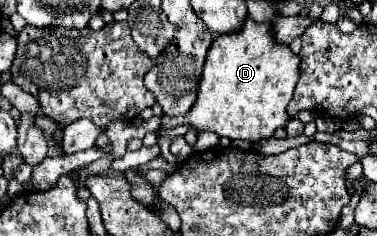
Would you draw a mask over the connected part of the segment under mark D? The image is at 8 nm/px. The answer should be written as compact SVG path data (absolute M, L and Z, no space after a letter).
M247 17L239 31L215 37L207 53L193 111L185 117L163 115L161 129L191 125L197 131L215 131L219 137L259 141L269 139L277 127L285 127L289 121L285 109L301 75L301 57L287 45L277 43L271 25L273 21L255 23Z

